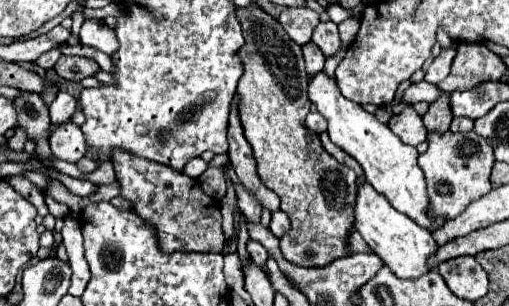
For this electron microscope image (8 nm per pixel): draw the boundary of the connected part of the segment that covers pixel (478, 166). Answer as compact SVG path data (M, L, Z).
M475 131L467 133L451 133L445 135L429 133L429 149L419 155L419 165L425 173L427 181L427 193L429 193L429 207L427 213L431 219L445 217L455 219L459 213L467 209L469 203L481 199L491 191L489 175L493 169L493 149L487 143L487 139L479 137Z

